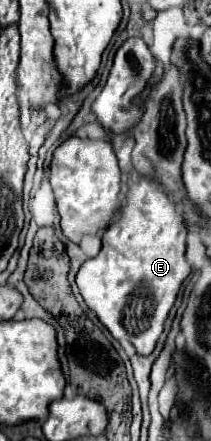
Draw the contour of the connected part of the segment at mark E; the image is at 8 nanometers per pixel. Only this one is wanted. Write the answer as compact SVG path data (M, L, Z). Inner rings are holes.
M140 178L138 184L130 182L126 204L122 206L118 220L112 222L102 236L100 254L86 260L76 274L76 284L86 306L96 312L98 320L110 330L116 340L128 340L140 356L150 356L156 348L156 342L164 332L164 324L176 302L182 282L190 274L190 264L184 258L186 234L188 230L184 226L184 218L180 216L172 200L164 194L164 190L148 178Z

